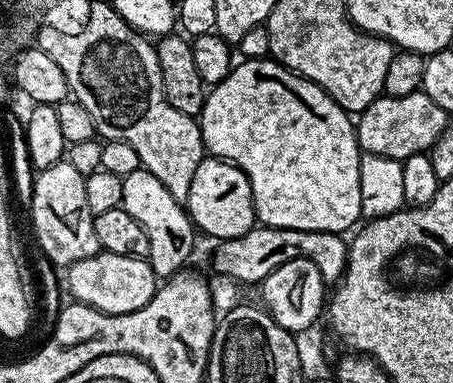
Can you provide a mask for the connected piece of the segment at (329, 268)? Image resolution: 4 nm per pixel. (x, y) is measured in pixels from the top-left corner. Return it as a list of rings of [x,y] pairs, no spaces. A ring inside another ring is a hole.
[[[256,224],[249,232],[245,232],[236,238],[225,238],[218,243],[215,250],[215,270],[219,274],[228,274],[231,278],[236,278],[239,282],[263,283],[267,277],[281,264],[289,264],[289,260],[309,260],[317,264],[321,272],[324,283],[335,284],[343,277],[343,269],[347,267],[347,248],[343,234],[334,234],[328,230],[298,230],[297,228],[277,228],[276,226],[265,226]]]

